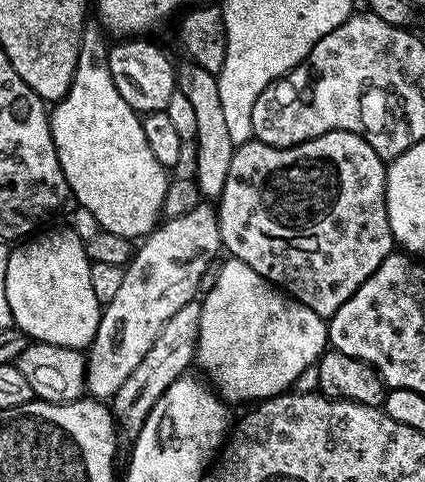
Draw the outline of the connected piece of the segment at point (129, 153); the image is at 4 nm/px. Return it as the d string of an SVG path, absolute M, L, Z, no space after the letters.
M86 23L81 31L73 81L62 100L56 101L49 112L51 138L72 199L80 207L91 210L98 229L144 238L162 219L171 176L155 159L155 154L151 154L151 146L147 146L143 135L141 116L115 90L109 69L110 45L105 44L106 33L94 24Z

